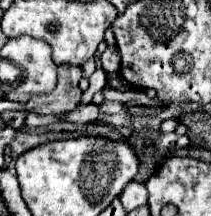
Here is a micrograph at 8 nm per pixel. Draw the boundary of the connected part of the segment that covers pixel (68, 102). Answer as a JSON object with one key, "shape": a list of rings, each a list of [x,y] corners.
{"shape":[[[69,63],[59,65],[55,89],[45,97],[33,95],[25,103],[25,107],[39,115],[55,115],[55,113],[63,113],[63,111],[73,111],[75,105],[81,101],[81,89],[79,89],[81,77],[83,77],[81,67],[69,65]]]}

